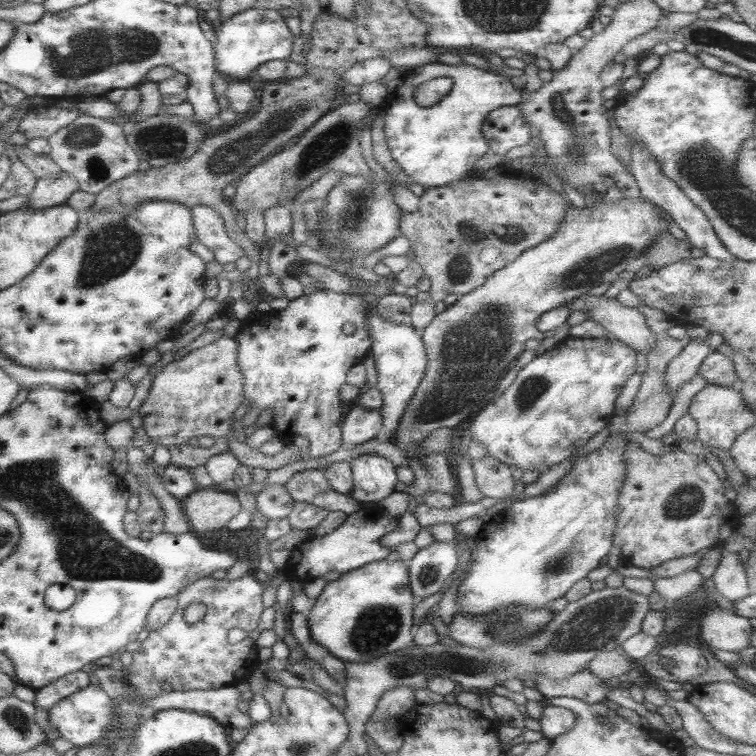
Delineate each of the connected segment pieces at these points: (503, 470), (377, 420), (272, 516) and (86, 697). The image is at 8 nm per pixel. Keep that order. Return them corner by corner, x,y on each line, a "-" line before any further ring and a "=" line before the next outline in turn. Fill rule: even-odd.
490,455
471,462
474,483
486,498
510,498
514,494
513,467
496,460
=
353,404
350,410
341,427
341,444
352,444
355,447
380,435
384,422
381,409
368,410
=
286,484
265,486
256,496
256,502
256,510
268,521
287,518
295,503
286,492
=
90,684
57,702
47,712
48,722
60,732
60,738
80,748
87,747
108,734
115,720
115,703
99,684

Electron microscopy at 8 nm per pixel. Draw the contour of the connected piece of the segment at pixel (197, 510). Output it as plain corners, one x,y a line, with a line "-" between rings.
215,487
189,495
182,501
181,507
195,533
226,527
228,521
242,510
238,495

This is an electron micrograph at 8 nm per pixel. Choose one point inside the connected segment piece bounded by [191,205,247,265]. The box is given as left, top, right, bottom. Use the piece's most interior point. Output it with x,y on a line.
209,226

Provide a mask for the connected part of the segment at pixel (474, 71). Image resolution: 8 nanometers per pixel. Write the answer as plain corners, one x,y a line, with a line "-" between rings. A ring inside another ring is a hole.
436,61
416,67
401,77
401,83
387,94
385,105
382,106
386,146
390,150
392,159
398,162
398,166
408,174
414,184
421,184
425,188
446,186
462,180
464,176
469,177
469,172
473,170
476,161
489,152
488,141
481,131
482,123
493,110
518,105
523,100
522,90
514,88
510,78
498,76
468,63
448,65
-
442,76
452,78
452,88
449,93
436,104
428,108
421,107
413,97
416,87
426,80
442,78

